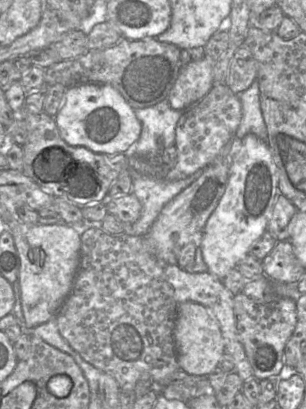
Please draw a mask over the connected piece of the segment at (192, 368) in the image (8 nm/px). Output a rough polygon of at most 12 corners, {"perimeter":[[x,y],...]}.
{"perimeter":[[178,303],[174,341],[179,368],[207,376],[225,343],[216,317]]}

